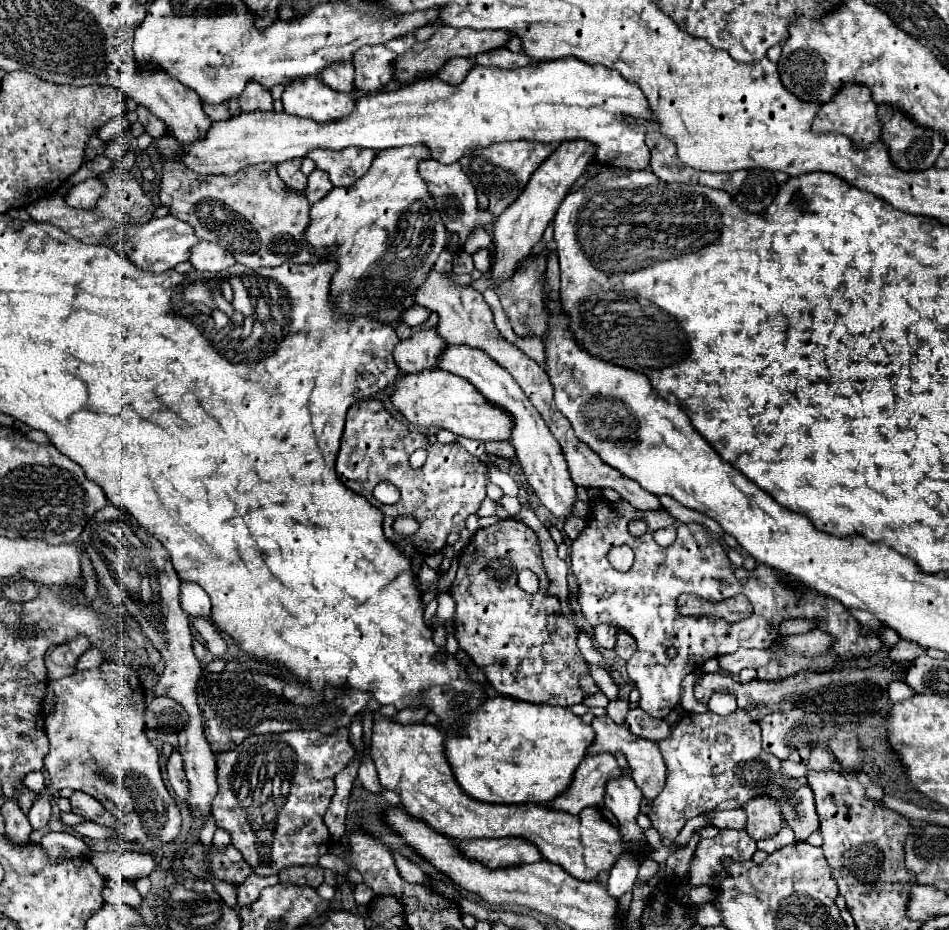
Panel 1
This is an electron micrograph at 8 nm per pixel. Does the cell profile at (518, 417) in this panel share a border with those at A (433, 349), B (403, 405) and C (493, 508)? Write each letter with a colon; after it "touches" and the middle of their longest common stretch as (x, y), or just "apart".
A: touches (440, 355)
B: touches (481, 395)
C: apart

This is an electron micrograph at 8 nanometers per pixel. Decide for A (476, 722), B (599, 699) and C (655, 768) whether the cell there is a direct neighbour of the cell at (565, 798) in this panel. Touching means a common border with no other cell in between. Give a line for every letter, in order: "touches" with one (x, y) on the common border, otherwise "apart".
A: touches (569, 782)
B: apart
C: touches (600, 754)

